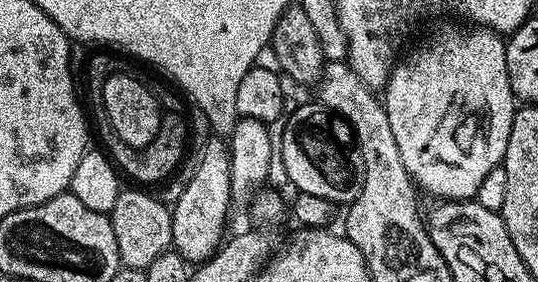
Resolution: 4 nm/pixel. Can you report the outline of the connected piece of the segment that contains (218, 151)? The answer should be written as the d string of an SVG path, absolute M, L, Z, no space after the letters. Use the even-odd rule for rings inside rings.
M213 136L204 143L201 159L189 174L189 183L183 196L172 203L173 246L189 264L200 264L216 254L225 234L225 217L231 211L231 160L226 139ZM225 234L225 235L224 235ZM222 237L222 238L221 238Z

